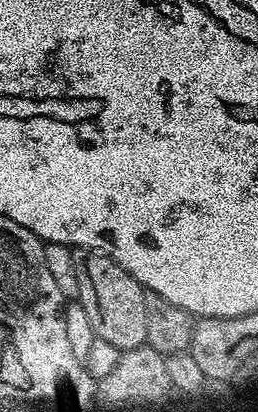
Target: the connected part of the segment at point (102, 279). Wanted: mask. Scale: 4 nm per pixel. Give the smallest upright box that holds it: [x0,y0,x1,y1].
[74,252,148,352]

